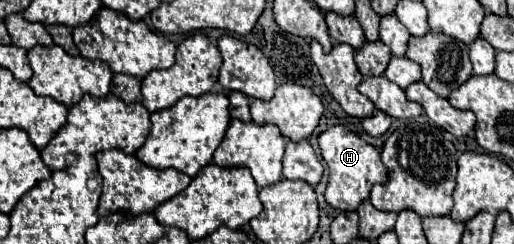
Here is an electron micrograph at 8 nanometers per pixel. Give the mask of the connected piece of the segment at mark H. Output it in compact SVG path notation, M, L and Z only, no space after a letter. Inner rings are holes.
M332 125L324 133L320 133L318 145L320 145L320 153L322 153L324 161L328 163L328 171L330 171L324 197L334 209L352 211L370 197L374 183L386 183L388 171L380 159L378 149L372 147L370 143L366 143L356 133L344 129L342 125Z

